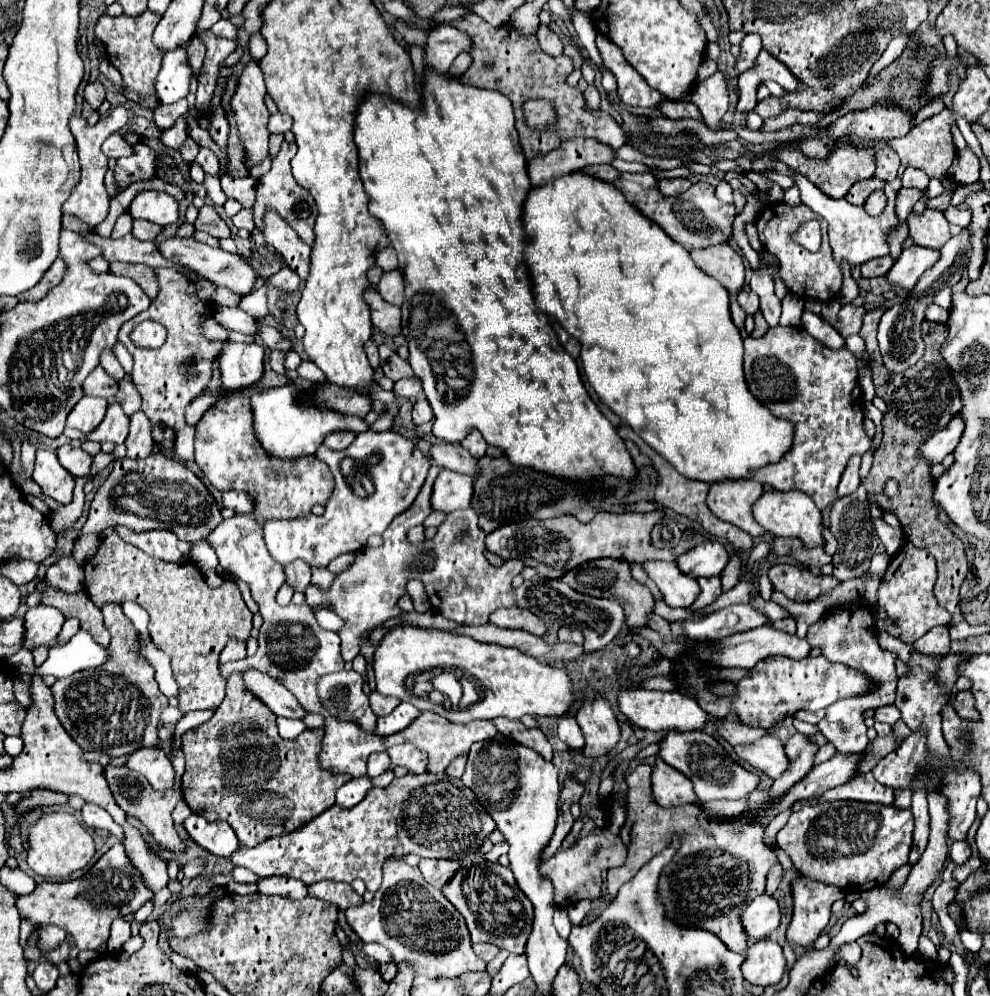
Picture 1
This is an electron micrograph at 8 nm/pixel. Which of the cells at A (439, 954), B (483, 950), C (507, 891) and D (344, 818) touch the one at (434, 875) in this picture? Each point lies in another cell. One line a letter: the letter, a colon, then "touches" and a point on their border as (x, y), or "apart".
A: touches (426, 880)
B: apart
C: touches (453, 875)
D: touches (440, 858)

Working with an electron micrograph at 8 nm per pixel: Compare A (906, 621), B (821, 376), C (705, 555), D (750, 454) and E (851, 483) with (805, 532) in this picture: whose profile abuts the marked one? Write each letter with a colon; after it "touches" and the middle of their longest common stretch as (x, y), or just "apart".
A: apart
B: touches (804, 493)
C: apart
D: apart
E: apart

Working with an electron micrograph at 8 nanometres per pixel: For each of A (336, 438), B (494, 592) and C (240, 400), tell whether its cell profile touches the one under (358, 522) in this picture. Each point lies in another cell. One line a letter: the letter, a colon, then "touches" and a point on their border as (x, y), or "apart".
A: touches (341, 449)
B: touches (412, 502)
C: touches (330, 473)

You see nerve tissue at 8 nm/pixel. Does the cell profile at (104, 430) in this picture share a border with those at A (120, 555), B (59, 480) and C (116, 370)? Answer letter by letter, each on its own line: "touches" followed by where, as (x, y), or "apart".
A: apart
B: apart
C: apart

